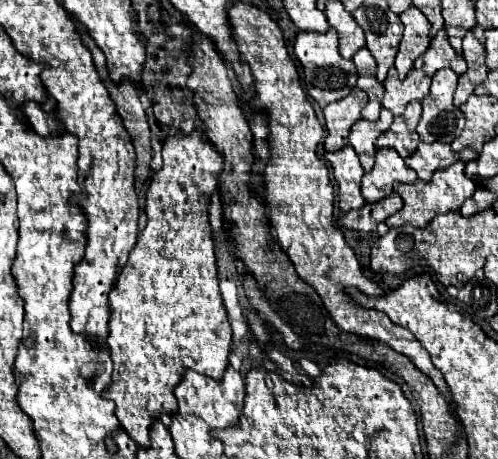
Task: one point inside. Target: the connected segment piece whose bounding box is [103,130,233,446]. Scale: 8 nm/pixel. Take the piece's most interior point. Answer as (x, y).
(167, 313)

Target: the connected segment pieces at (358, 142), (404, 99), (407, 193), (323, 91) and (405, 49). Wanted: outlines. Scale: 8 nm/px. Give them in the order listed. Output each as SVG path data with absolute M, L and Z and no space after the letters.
M359 118L351 128L349 144L359 154L359 160L361 160L361 166L365 168L365 172L369 172L375 164L375 152L377 152L375 140L379 138L379 134L381 134L381 130L377 128L377 124L363 120L363 118Z
M389 74L393 76L391 80L387 78L387 82L384 84L384 94L381 100L383 107L389 108L395 116L403 114L407 102L409 102L409 94L403 90L403 82L395 78L395 74Z
M457 160L455 164L451 164L449 168L441 168L433 174L433 178L429 182L413 182L413 184L403 184L403 182L395 182L395 192L403 198L403 208L393 214L391 218L387 218L387 226L417 226L417 228L425 228L437 214L447 214L449 210L459 210L463 200L471 198L475 192L475 182L465 174L465 162Z
M329 28L325 34L319 32L299 32L295 40L295 56L303 64L305 70L305 86L307 94L315 98L319 104L331 104L343 100L357 82L357 68L353 60L345 60L337 50L337 32Z
M415 6L407 8L399 18L405 30L403 30L399 52L395 58L395 70L399 72L399 78L403 78L413 68L413 62L429 48L431 24L425 18L425 14Z

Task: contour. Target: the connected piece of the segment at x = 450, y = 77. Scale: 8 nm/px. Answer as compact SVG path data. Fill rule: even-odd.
M443 68L439 70L435 76L433 76L433 82L431 82L431 90L429 94L423 98L423 114L421 114L421 120L417 124L417 134L421 136L423 142L433 142L433 140L439 140L439 142L445 142L445 144L451 144L459 132L465 128L465 116L463 112L453 104L453 92L455 92L455 86L457 86L457 74L451 70L451 68Z

